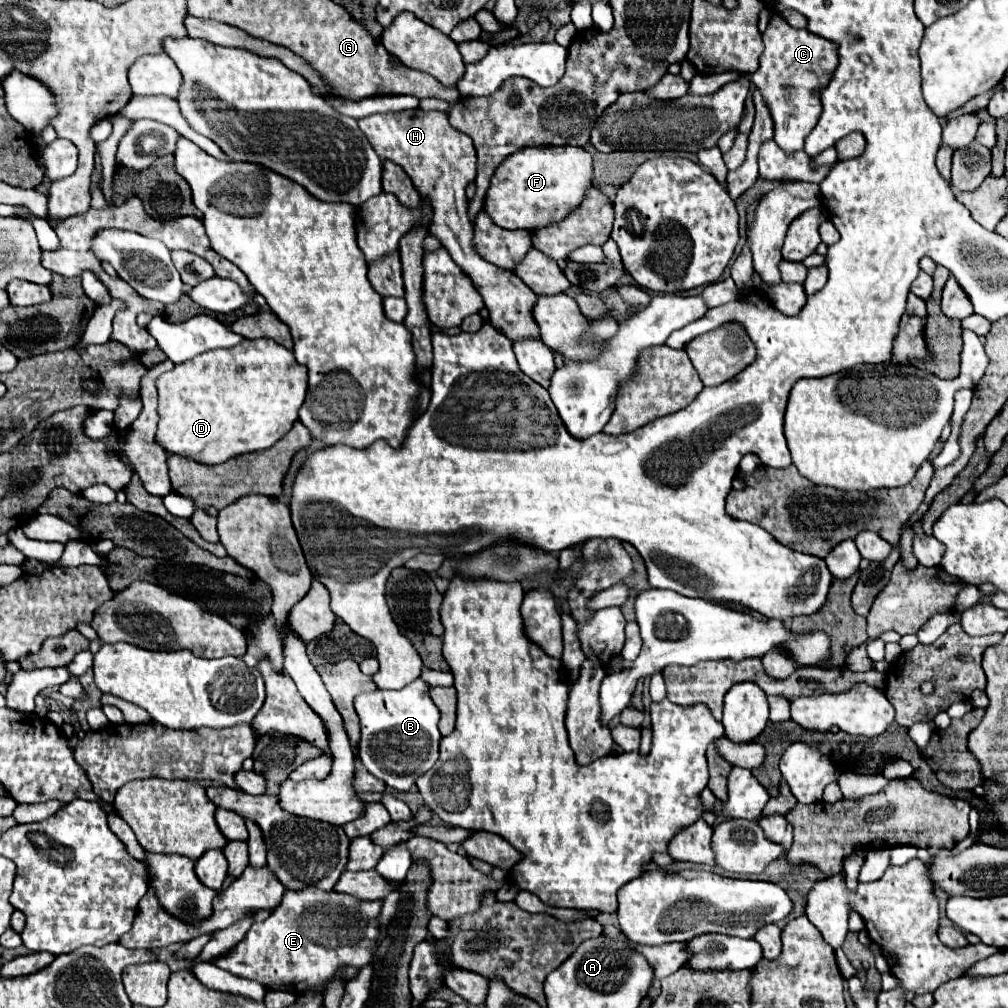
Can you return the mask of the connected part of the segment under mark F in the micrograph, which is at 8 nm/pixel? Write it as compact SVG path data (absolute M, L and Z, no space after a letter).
M525 147L517 153L509 155L499 169L491 177L491 187L485 195L483 211L491 217L495 225L501 225L505 229L541 229L543 225L553 225L557 221L563 221L581 205L581 199L585 197L587 189L593 187L593 157L583 147Z

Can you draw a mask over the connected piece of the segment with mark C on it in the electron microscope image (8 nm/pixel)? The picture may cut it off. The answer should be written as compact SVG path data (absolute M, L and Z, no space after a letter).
M779 13L771 15L769 27L763 33L763 43L765 51L761 53L761 65L751 75L751 81L761 91L763 101L771 111L775 143L787 153L801 151L805 137L821 117L821 89L825 89L829 77L837 69L837 43L817 37L807 29L789 27Z

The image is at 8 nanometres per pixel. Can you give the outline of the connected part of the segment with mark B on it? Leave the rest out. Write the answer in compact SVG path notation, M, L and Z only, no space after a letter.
M417 677L413 683L409 683L399 691L373 691L357 695L355 699L355 711L359 713L361 719L359 757L369 773L373 773L377 779L385 781L389 787L397 791L409 791L415 785L417 777L427 773L439 757L439 741L441 741L441 733L437 727L439 709L437 705L433 705L433 699L429 697L429 687L431 685L427 681Z

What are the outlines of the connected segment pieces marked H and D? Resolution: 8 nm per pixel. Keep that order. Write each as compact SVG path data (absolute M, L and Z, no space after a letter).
M419 107L399 113L367 115L359 119L359 129L365 133L371 147L381 159L389 159L401 165L403 171L411 177L415 189L423 197L433 201L433 223L429 233L433 233L443 243L453 261L457 261L457 265L473 279L485 301L485 307L491 313L491 325L513 341L539 337L539 327L531 317L537 295L517 275L513 275L513 271L501 271L501 267L481 259L471 245L473 225L467 217L465 187L475 179L477 153L473 147L473 139L453 129L447 121L445 111L425 113Z
M243 339L231 349L205 351L157 379L159 431L157 443L169 453L191 457L199 463L217 465L229 457L261 451L279 441L297 421L297 411L307 393L307 369L297 365L293 351L269 339Z

